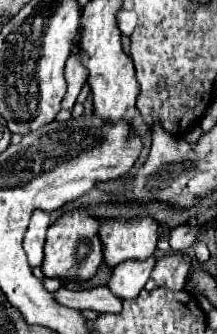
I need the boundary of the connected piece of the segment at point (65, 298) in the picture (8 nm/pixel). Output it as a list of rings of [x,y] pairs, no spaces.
[[[59,287],[53,297],[57,303],[77,311],[95,309],[99,313],[119,313],[123,309],[123,299],[113,295],[107,287],[95,287],[87,291],[69,291],[67,287]]]

